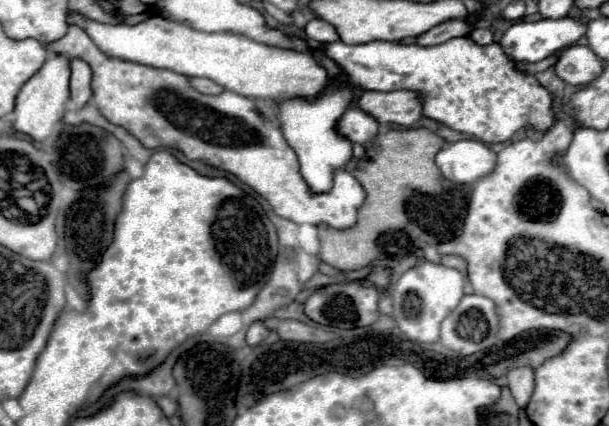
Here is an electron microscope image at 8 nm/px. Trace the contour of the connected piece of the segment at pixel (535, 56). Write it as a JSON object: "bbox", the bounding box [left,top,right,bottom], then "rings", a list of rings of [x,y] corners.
{"bbox":[500,18,586,62],"rings":[[[560,18],[560,20],[538,20],[538,22],[514,22],[502,36],[500,46],[504,52],[518,60],[518,62],[540,62],[546,56],[552,56],[556,50],[568,48],[576,44],[580,36],[586,32],[586,22],[576,22],[572,18]]]}

